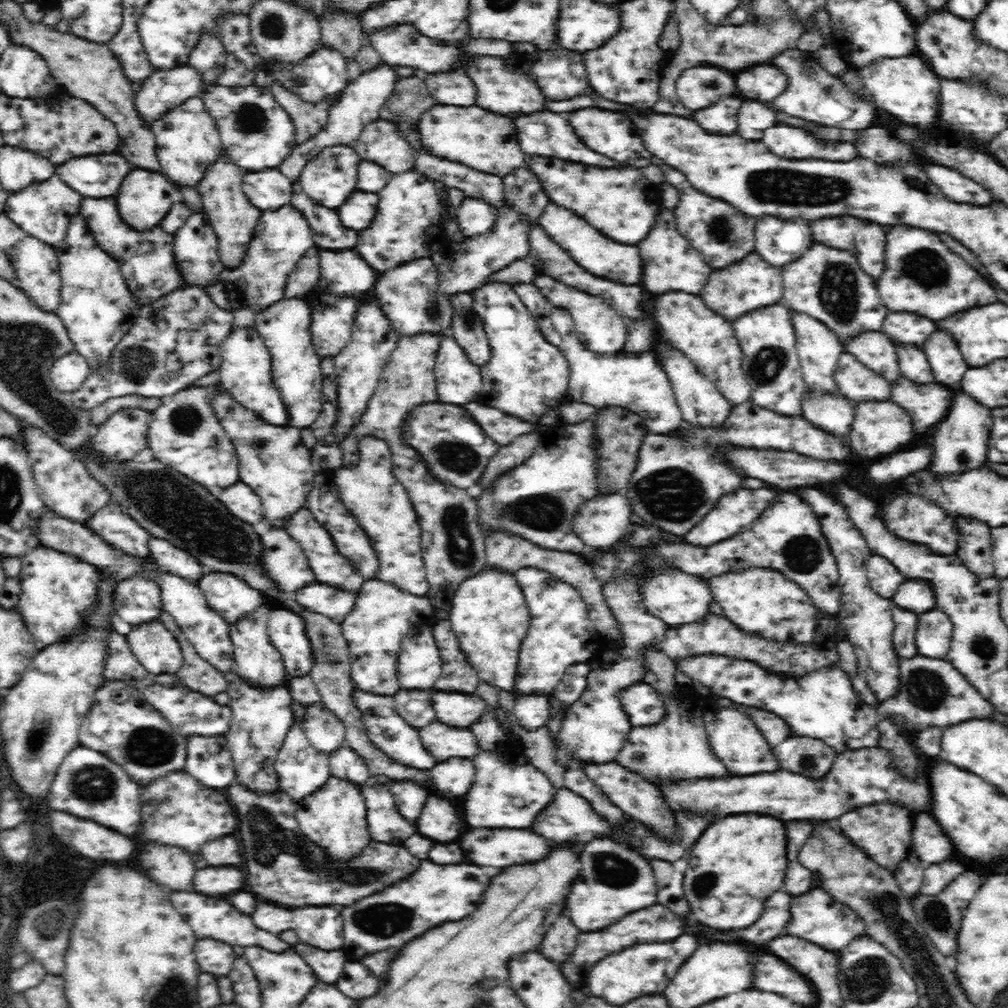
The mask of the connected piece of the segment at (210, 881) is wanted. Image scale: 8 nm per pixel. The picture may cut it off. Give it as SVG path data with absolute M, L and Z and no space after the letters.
M220 866L220 868L204 868L196 874L196 892L216 896L216 894L228 894L244 888L246 874L240 868L232 866Z

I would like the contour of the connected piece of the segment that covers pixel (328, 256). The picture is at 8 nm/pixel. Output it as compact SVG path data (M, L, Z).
M344 250L344 252L320 252L320 269L322 270L322 282L319 286L328 284L328 290L323 290L332 294L350 294L350 296L358 296L360 292L368 292L374 288L376 280L378 280L378 272L356 252L352 250Z

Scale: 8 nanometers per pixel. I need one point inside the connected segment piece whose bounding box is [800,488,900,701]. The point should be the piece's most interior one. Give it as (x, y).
(867, 619)

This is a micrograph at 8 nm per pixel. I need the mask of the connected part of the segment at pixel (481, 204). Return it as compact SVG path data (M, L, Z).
M466 197L456 214L464 240L475 238L491 230L496 217L497 208L482 197Z

